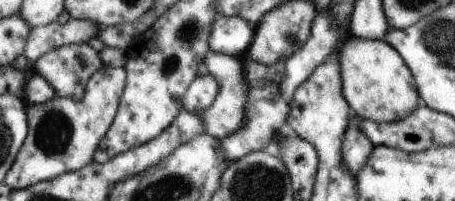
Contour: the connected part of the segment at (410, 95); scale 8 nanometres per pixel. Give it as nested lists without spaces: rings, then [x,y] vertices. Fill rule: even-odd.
[[[349,35],[337,49],[341,91],[352,115],[377,123],[402,120],[420,107],[416,79],[400,54],[384,40],[366,40]]]

